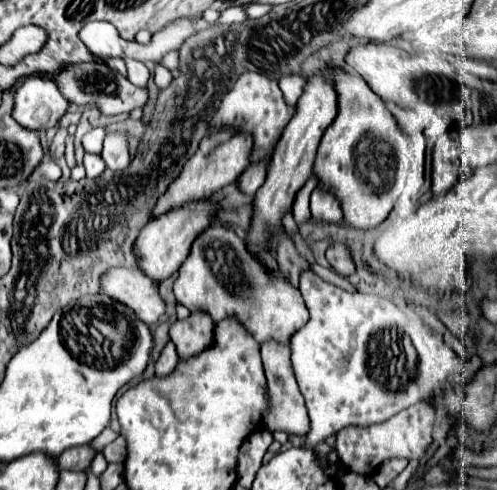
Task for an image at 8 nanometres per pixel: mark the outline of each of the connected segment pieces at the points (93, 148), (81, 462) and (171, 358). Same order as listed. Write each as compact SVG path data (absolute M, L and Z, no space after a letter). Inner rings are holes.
M95 127L91 129L85 137L83 137L83 149L87 153L101 153L101 145L103 145L103 139L105 139L105 129L103 127Z
M81 445L81 447L73 447L73 449L67 449L65 453L61 453L61 457L57 457L55 463L57 463L59 471L65 471L65 469L83 471L91 465L93 457L95 457L95 453L89 449L89 445Z
M169 339L167 345L165 345L163 351L161 351L161 357L159 357L157 363L155 363L155 373L157 373L159 377L171 373L173 367L177 365L177 361L179 361L179 357L177 357L177 349L173 349L173 341Z

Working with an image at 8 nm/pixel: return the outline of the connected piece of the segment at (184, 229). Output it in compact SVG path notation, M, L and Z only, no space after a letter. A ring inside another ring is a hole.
M201 201L201 203L189 203L181 209L175 209L163 217L159 217L157 221L151 221L145 225L145 229L141 229L137 241L133 243L133 255L135 261L139 265L139 269L153 279L155 285L159 285L161 281L169 279L173 273L179 271L179 267L183 265L185 257L189 255L191 243L195 241L195 237L205 231L209 227L211 217L215 215L215 207L211 201Z

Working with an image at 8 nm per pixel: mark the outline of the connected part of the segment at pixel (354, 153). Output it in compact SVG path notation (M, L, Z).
M327 66L322 70L339 95L339 113L325 129L317 151L313 169L319 181L317 187L339 199L349 227L373 229L385 221L405 189L405 179L411 169L409 137L399 131L395 117L363 77L339 67Z

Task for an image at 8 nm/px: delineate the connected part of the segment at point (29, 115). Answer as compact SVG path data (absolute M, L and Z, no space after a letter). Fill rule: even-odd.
M31 77L15 93L13 117L19 125L35 131L45 131L59 125L59 119L67 113L69 101L61 95L53 81Z

